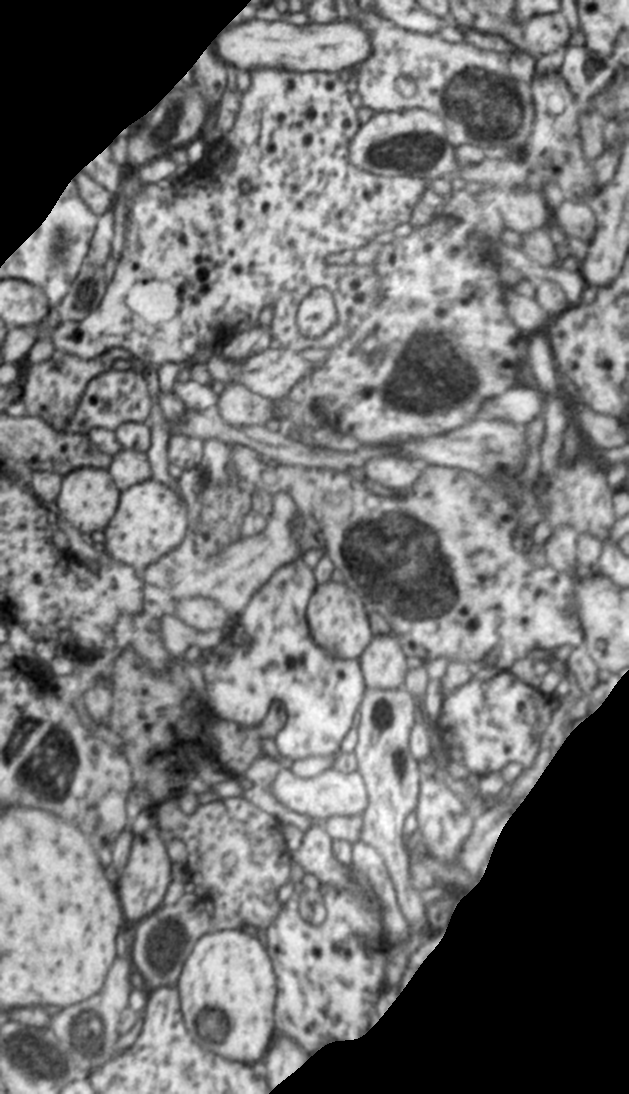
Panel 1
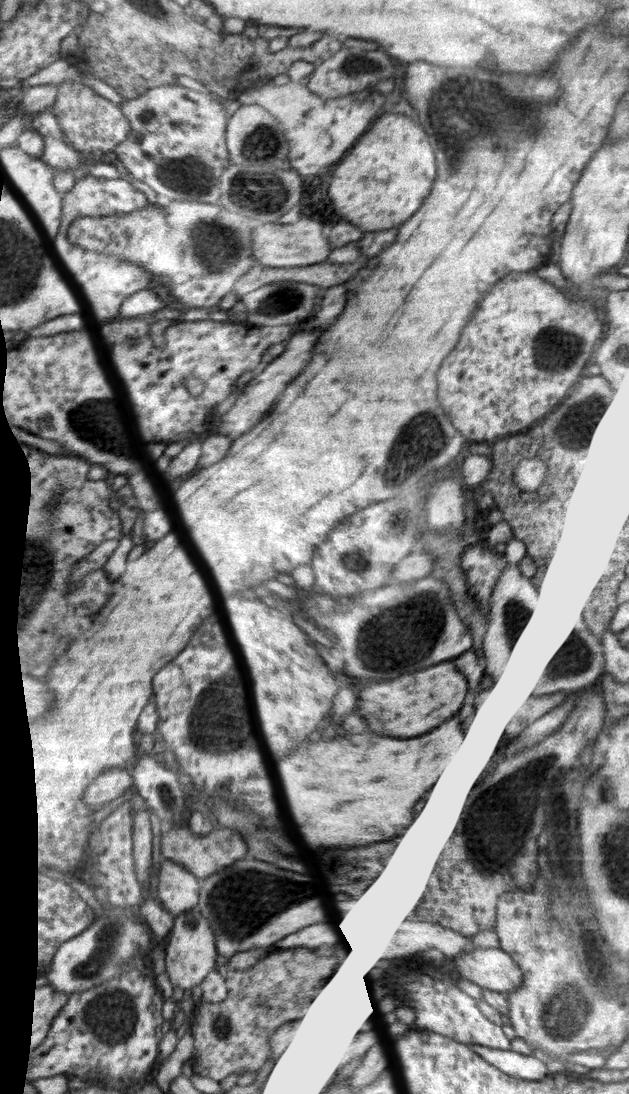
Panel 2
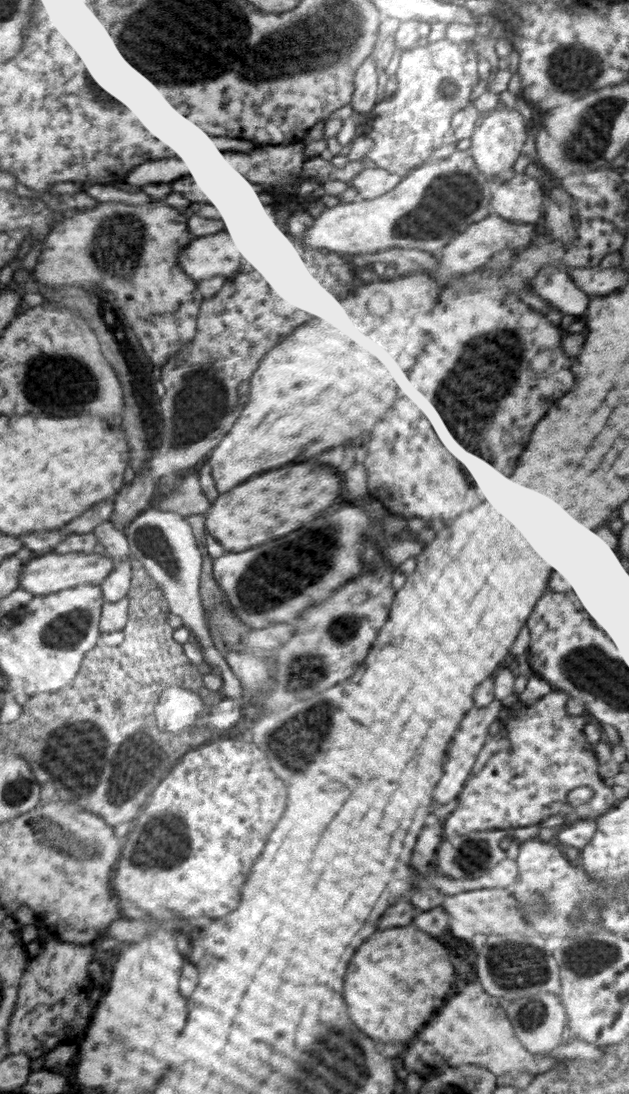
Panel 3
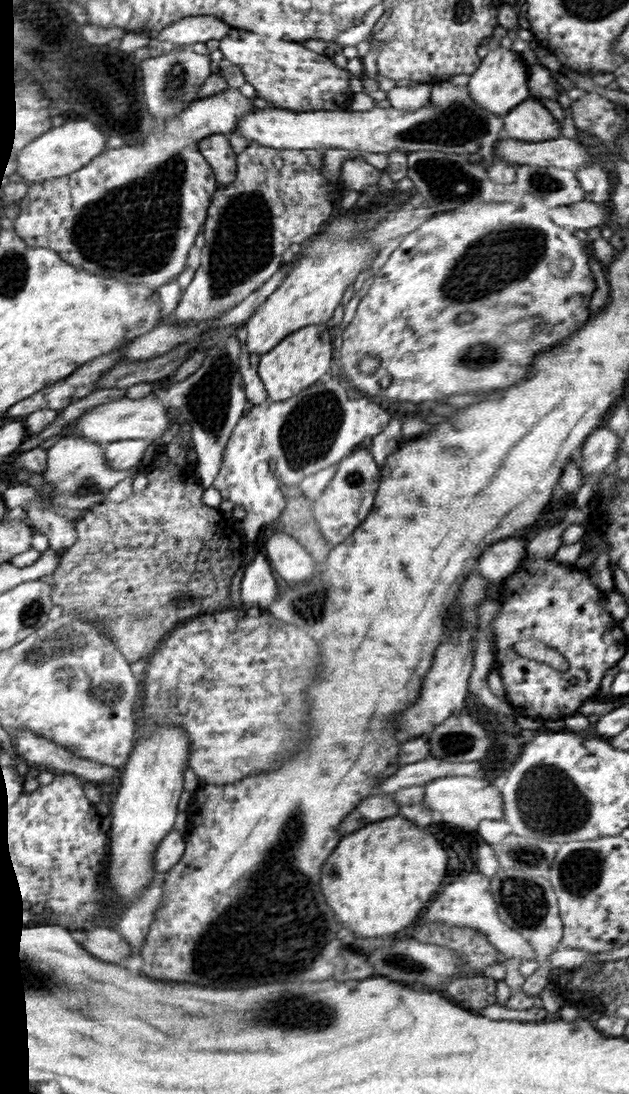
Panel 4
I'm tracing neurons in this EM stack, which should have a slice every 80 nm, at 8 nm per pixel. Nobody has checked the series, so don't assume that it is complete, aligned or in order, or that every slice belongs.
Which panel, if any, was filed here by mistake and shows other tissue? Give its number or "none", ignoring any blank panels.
1

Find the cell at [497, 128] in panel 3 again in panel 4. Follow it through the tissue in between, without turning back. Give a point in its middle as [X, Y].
[500, 83]

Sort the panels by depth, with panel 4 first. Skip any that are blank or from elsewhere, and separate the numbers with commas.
4, 2, 3

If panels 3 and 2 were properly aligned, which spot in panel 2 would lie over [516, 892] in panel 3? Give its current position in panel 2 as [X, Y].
[237, 259]

